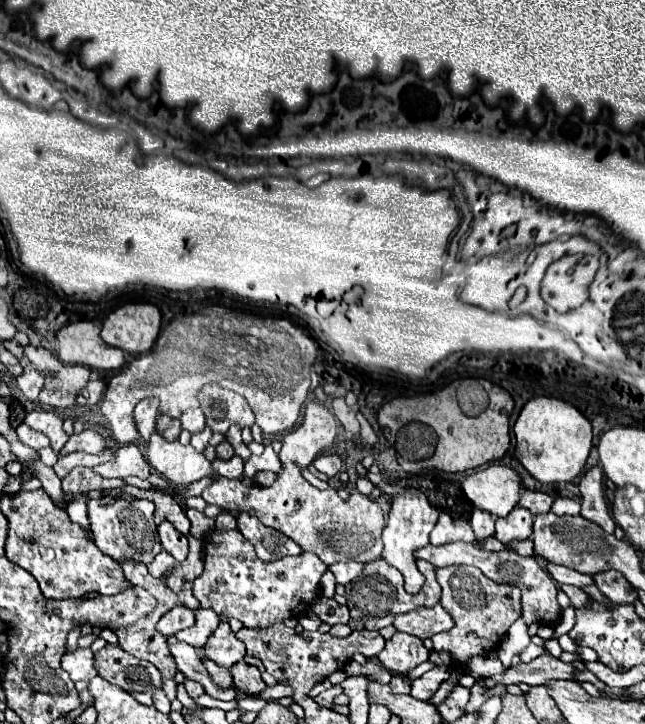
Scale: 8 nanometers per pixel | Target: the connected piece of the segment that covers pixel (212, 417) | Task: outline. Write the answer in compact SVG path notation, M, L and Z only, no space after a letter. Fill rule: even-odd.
M205 386L201 390L201 402L207 424L213 432L221 432L225 436L231 424L237 424L239 428L251 428L255 424L251 406L241 394L233 390L225 390L221 386Z

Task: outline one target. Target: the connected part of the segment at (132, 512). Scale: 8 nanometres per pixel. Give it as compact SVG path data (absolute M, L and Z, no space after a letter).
M99 500L87 502L89 508L89 530L95 536L97 548L119 562L119 558L135 558L135 562L151 562L161 552L157 536L157 524L153 522L155 504L149 500L115 500L113 504L99 504Z

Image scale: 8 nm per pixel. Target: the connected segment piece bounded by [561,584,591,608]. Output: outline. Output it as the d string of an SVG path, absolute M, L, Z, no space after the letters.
M561 584L561 590L569 596L569 600L571 600L571 604L573 604L575 608L583 608L583 606L589 606L589 604L591 604L591 596L585 594L585 592L583 592L581 588L577 588L577 586Z

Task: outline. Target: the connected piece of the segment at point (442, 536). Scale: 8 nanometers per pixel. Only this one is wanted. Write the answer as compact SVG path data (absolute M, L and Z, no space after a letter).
M441 514L433 532L431 532L431 544L433 546L443 546L447 542L455 542L455 540L463 540L463 542L477 542L469 522L465 520L453 520L449 514Z

